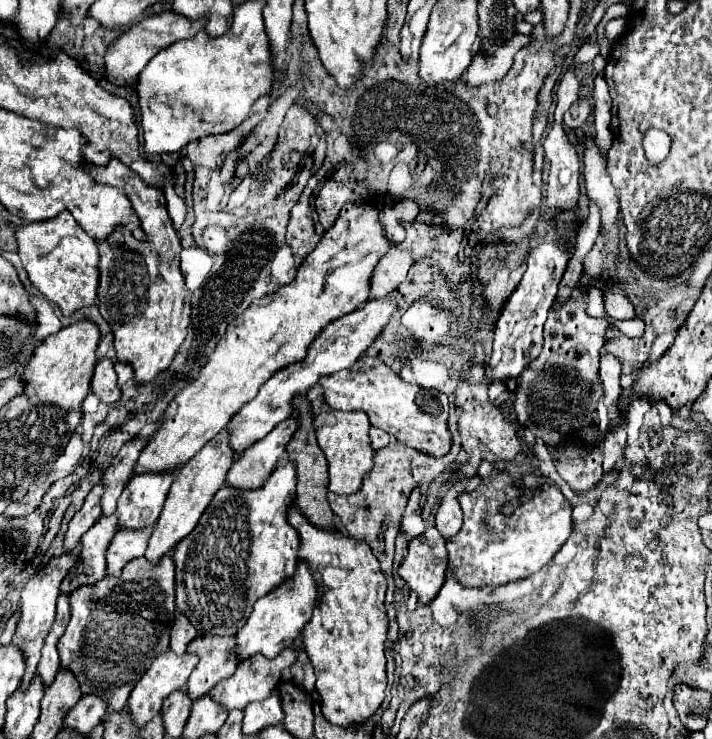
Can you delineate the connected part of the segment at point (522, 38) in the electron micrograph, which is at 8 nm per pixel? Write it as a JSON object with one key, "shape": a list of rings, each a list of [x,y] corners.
{"shape":[[[514,33],[510,37],[510,41],[506,41],[506,45],[500,45],[494,49],[494,57],[492,57],[492,53],[474,55],[470,69],[466,69],[466,83],[480,85],[480,83],[502,79],[506,75],[506,71],[510,69],[516,51],[526,47],[530,41],[532,41],[532,37]]]}

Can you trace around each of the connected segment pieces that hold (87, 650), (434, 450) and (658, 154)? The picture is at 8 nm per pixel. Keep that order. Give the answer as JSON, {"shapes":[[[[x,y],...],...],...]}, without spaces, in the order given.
{"shapes":[[[[152,527],[122,529],[114,535],[106,553],[106,575],[114,577],[104,577],[94,585],[82,585],[72,591],[72,617],[58,643],[60,665],[70,667],[70,671],[78,675],[84,695],[92,693],[110,699],[110,711],[126,707],[138,679],[156,659],[158,651],[164,651],[170,643],[176,613],[174,559],[166,553],[154,565],[142,557],[152,531]]],[[[364,355],[358,363],[354,363],[354,367],[350,367],[350,371],[328,375],[320,385],[324,387],[326,403],[332,409],[348,413],[364,411],[372,427],[384,429],[406,447],[430,457],[444,457],[452,447],[452,435],[448,431],[448,397],[438,391],[406,383],[376,357]]],[[[650,129],[644,137],[644,151],[650,163],[660,163],[668,155],[670,146],[670,136],[660,129]]]]}

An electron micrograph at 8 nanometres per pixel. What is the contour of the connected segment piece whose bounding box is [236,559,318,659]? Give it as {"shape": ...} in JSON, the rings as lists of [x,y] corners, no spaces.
{"shape":[[[300,559],[296,563],[294,575],[288,577],[282,585],[272,589],[262,599],[258,599],[258,603],[254,605],[252,615],[248,617],[242,631],[238,631],[236,635],[236,655],[240,659],[248,659],[256,653],[276,657],[282,649],[290,647],[294,639],[302,633],[302,627],[310,621],[316,603],[318,603],[318,583],[314,583],[308,563]]]}

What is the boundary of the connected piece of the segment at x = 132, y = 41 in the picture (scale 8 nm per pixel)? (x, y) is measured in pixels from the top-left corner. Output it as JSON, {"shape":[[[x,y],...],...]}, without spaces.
{"shape":[[[162,11],[158,15],[152,15],[152,17],[146,17],[142,19],[140,23],[136,23],[132,29],[128,29],[124,35],[120,35],[112,45],[110,49],[106,51],[106,77],[118,85],[118,77],[124,79],[126,85],[132,85],[138,81],[138,75],[140,71],[148,65],[148,61],[164,47],[180,41],[180,39],[192,39],[196,37],[196,33],[200,29],[204,29],[204,25],[208,23],[206,17],[202,19],[188,19],[180,13],[174,13],[174,11]]]}

